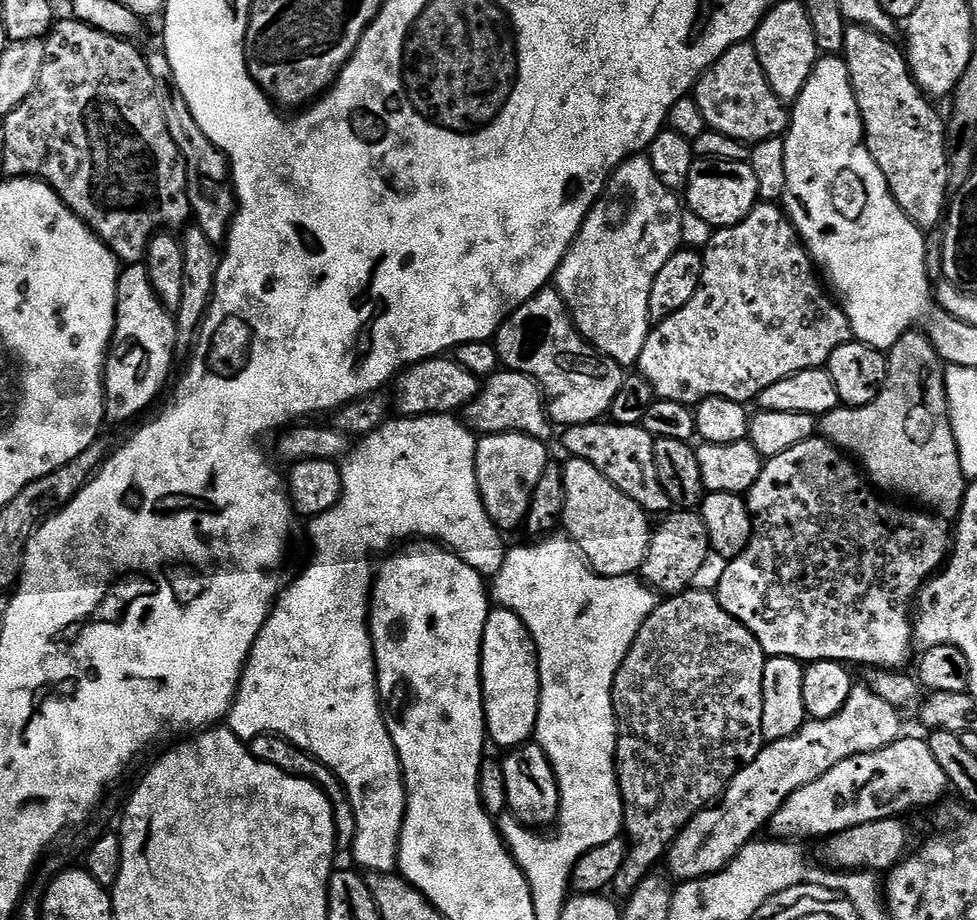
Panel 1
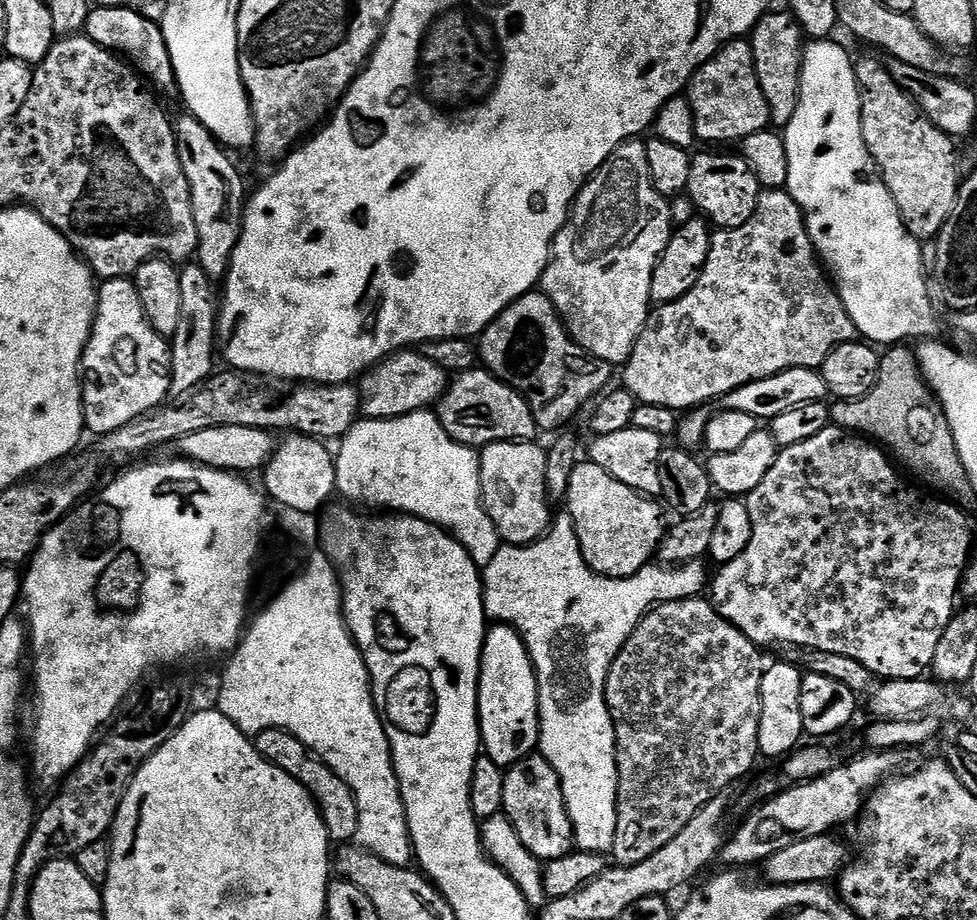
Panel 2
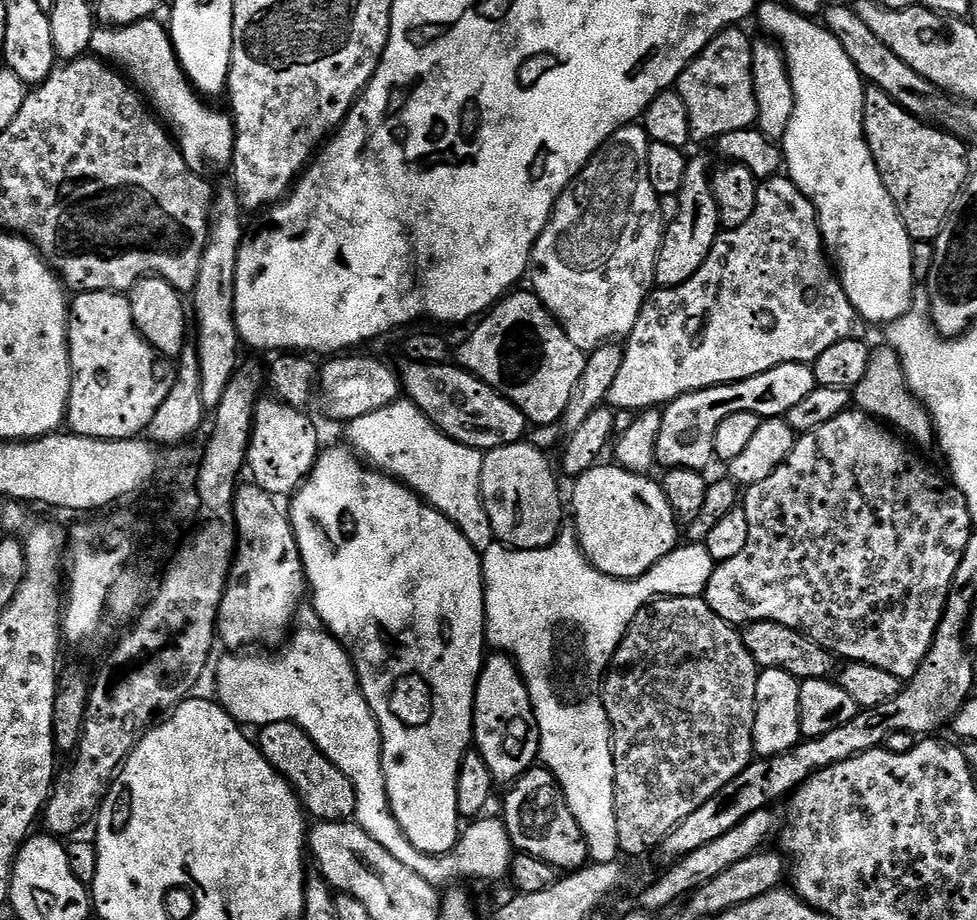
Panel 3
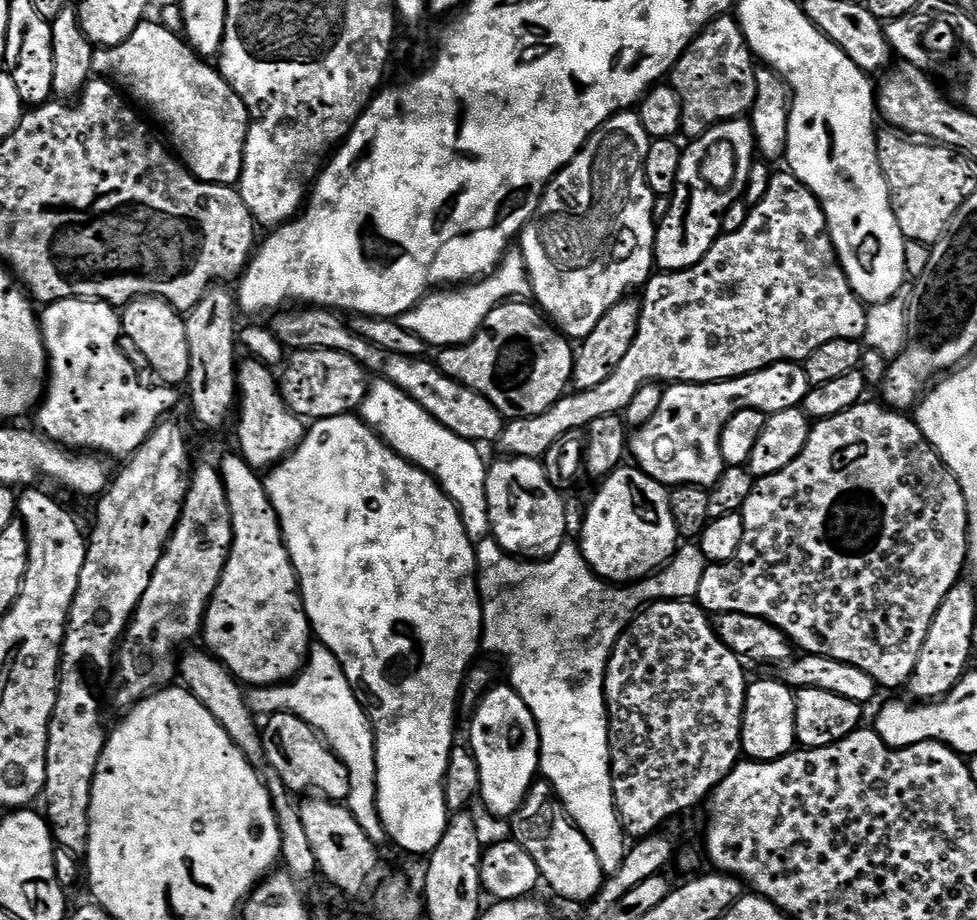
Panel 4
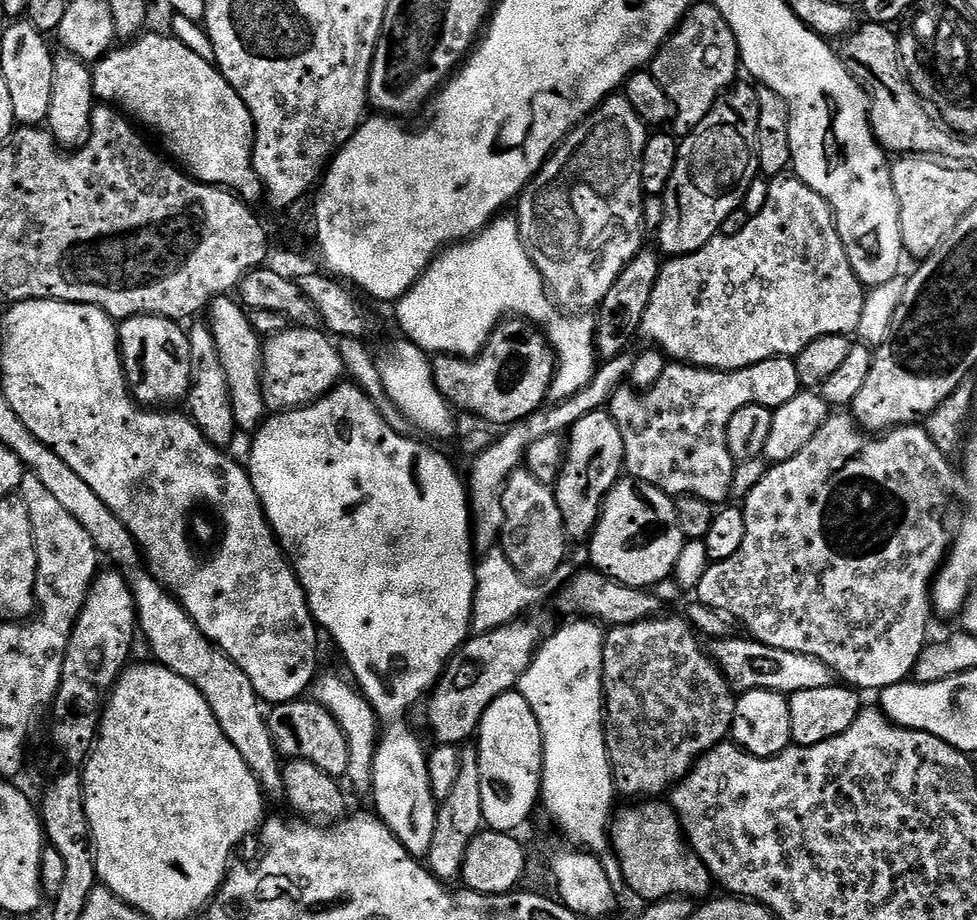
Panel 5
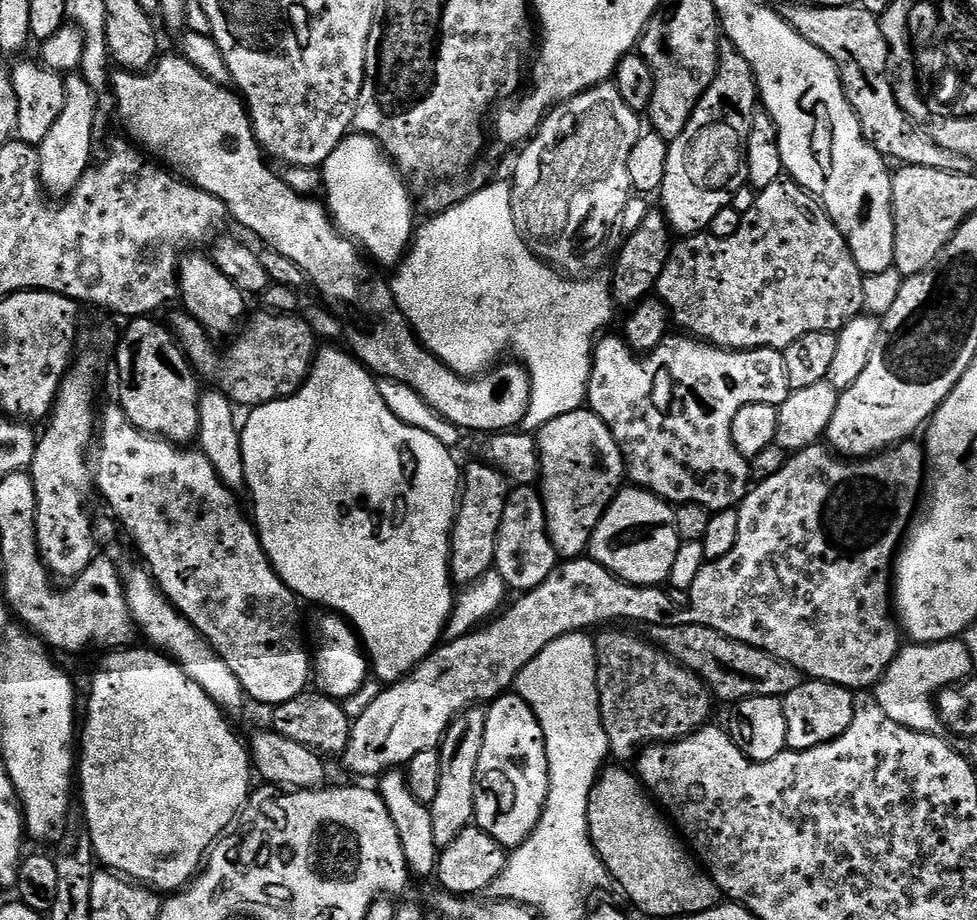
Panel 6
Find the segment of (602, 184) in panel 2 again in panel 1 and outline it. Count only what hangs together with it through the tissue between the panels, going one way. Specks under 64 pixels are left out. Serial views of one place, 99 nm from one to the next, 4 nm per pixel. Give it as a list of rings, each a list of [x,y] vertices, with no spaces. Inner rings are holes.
[[[633,154],[612,171],[604,192],[588,211],[568,252],[556,267],[554,287],[564,299],[576,329],[603,356],[609,356],[622,366],[640,363],[642,346],[646,346],[650,331],[648,307],[654,278],[658,278],[658,270],[662,270],[681,247],[682,216],[681,197],[658,182],[658,174],[654,174],[647,155]]]

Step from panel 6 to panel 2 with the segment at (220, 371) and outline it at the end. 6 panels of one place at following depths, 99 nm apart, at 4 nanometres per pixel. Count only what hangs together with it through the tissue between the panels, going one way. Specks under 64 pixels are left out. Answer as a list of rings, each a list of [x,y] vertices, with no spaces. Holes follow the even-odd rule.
[[[420,350],[393,352],[359,377],[363,415],[369,420],[385,420],[431,409],[447,390],[449,379],[449,373],[444,372],[442,366],[430,362],[430,358],[424,357]]]

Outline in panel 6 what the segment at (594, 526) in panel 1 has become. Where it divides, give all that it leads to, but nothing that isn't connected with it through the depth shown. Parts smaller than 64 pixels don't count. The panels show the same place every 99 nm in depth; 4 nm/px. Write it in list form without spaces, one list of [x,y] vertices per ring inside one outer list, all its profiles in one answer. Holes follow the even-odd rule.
[[[628,486],[613,498],[612,504],[598,522],[592,535],[590,556],[603,568],[613,572],[619,580],[625,580],[627,584],[660,586],[665,583],[663,580],[671,574],[672,567],[675,566],[676,559],[680,556],[680,547],[682,547],[682,541],[678,534],[673,505],[667,500],[661,500],[653,492],[645,492],[642,488]]]

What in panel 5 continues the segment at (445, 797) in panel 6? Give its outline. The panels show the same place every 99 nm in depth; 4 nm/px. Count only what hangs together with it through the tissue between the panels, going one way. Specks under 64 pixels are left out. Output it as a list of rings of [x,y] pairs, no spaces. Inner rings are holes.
[[[475,747],[460,748],[460,765],[458,778],[450,789],[450,798],[439,801],[434,822],[434,838],[430,838],[430,850],[426,857],[426,867],[437,880],[454,882],[460,880],[462,862],[466,858],[466,850],[470,842],[485,827],[482,814],[482,770],[480,754]]]

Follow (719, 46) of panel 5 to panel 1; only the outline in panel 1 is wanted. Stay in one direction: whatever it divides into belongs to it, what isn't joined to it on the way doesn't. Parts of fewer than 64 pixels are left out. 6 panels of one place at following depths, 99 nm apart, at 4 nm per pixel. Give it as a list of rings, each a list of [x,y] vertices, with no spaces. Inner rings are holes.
[[[750,42],[730,46],[730,50],[726,50],[718,62],[710,65],[696,83],[694,98],[702,110],[702,116],[706,118],[708,128],[728,140],[741,140],[747,146],[753,146],[787,133],[789,109],[785,101],[774,94],[762,70],[762,62],[758,62],[758,54]]]

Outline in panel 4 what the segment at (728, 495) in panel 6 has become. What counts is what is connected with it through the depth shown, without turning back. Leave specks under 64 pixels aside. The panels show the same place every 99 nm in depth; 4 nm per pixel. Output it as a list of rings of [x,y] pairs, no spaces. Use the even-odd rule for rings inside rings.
[[[785,362],[772,364],[768,368],[758,370],[754,374],[739,376],[733,380],[719,380],[713,384],[677,384],[669,383],[664,388],[662,403],[650,418],[650,422],[639,425],[630,436],[630,456],[633,456],[635,467],[645,472],[650,478],[654,478],[659,484],[675,486],[677,484],[689,484],[699,488],[712,488],[718,478],[722,478],[726,467],[722,458],[722,430],[738,410],[753,408],[765,414],[799,408],[804,403],[810,385],[806,378],[806,370],[803,363]]]

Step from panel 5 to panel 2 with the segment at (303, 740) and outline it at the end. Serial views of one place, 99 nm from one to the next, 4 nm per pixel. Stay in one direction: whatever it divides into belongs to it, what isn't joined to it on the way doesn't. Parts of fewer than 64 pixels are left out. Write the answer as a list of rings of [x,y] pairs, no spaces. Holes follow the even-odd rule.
[[[281,728],[262,730],[255,736],[254,743],[258,754],[262,754],[262,758],[266,758],[274,766],[286,770],[286,774],[290,774],[290,778],[302,782],[304,789],[314,798],[314,802],[322,814],[322,822],[326,822],[329,841],[336,843],[337,840],[337,845],[344,846],[356,840],[358,802],[354,802],[354,794],[350,790],[350,786],[346,786],[346,782],[342,782],[342,778],[338,778],[338,774],[334,770],[330,770],[330,766],[326,766],[326,762],[318,759],[297,736]]]

